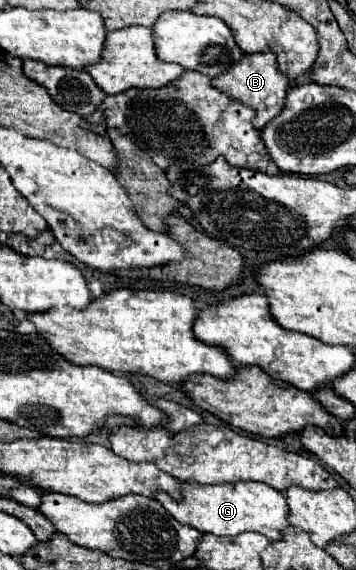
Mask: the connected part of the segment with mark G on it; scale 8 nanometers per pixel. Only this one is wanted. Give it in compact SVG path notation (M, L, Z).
M235 482L219 486L201 486L201 484L183 484L181 500L175 500L163 490L157 490L155 498L165 506L165 510L181 524L187 524L199 532L209 532L217 536L237 536L241 532L259 532L271 542L281 538L281 530L289 526L287 522L287 502L279 490L273 490L261 482Z

